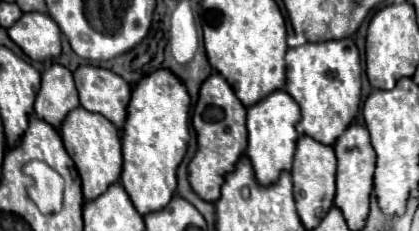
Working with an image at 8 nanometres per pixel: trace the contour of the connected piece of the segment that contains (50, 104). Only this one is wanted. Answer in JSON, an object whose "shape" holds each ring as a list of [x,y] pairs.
{"shape":[[[57,63],[51,65],[41,77],[41,89],[35,99],[35,115],[59,129],[67,113],[77,107],[79,97],[71,71]]]}

